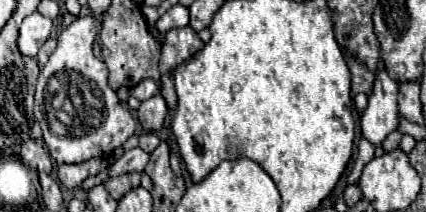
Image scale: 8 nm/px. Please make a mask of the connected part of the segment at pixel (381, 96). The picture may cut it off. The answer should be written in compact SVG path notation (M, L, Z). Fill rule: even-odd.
M385 70L377 72L373 96L369 98L369 106L361 116L361 134L373 146L383 144L383 140L393 130L397 130L399 122L397 94L399 94L399 82L393 80Z

